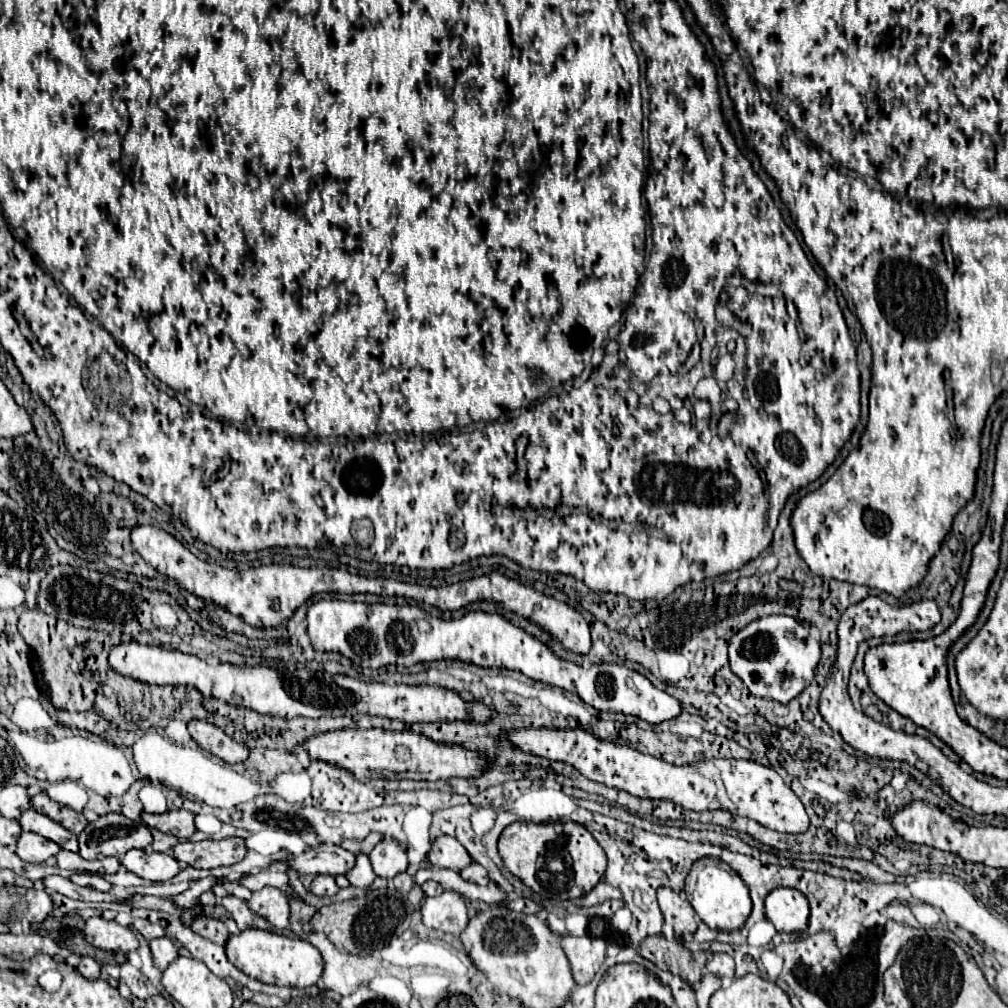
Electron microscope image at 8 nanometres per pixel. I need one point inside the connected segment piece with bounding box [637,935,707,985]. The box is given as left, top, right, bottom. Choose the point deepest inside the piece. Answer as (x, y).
(667, 955)

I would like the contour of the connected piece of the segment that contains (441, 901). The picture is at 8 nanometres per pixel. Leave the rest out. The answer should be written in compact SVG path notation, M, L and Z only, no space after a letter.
M443 891L439 897L427 897L421 907L421 915L427 927L453 935L459 935L469 923L463 897L455 891Z

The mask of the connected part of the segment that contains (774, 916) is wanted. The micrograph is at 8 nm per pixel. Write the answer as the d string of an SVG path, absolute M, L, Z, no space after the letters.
M789 887L773 889L765 899L765 915L779 933L805 931L809 921L807 897Z

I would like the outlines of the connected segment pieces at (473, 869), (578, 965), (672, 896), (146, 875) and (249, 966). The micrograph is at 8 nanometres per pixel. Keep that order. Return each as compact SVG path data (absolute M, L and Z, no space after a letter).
M471 863L467 869L463 869L461 877L471 881L471 883L477 883L477 885L487 885L489 883L489 875L479 863Z
M565 935L561 937L561 947L571 963L573 977L577 985L587 985L595 973L599 971L603 959L605 959L605 947L607 943L597 937L573 937Z
M663 887L659 889L657 899L659 899L661 913L665 917L665 923L669 923L675 929L677 939L681 939L683 935L693 935L697 931L697 915L683 893L675 893Z
M131 849L121 857L121 863L135 875L149 881L169 881L181 871L175 857L153 849Z
M245 929L239 935L231 935L227 941L227 957L229 961L241 969L245 975L259 979L271 985L285 987L311 987L323 973L321 953L303 939L289 939L277 933L261 931L261 929Z

